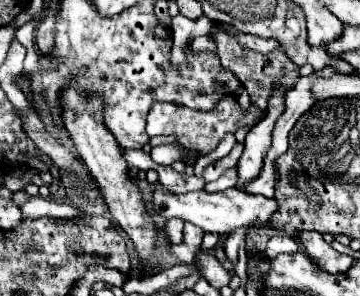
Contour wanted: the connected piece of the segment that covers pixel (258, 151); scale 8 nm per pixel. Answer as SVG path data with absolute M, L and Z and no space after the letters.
M274 90L272 102L268 102L268 110L266 110L266 118L262 118L246 136L244 140L244 154L238 160L238 186L242 188L244 182L254 180L260 170L262 170L262 162L264 156L270 148L270 140L272 140L272 128L276 124L276 118L284 112L284 94L282 90Z

